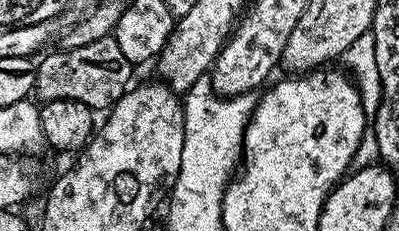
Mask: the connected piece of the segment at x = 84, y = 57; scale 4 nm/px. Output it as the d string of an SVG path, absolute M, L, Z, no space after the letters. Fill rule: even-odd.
M115 37L94 40L92 44L82 44L82 48L59 49L53 54L45 53L36 62L34 94L41 103L50 100L78 100L93 112L104 112L129 89L133 81L134 64L122 56L122 48L118 48Z

